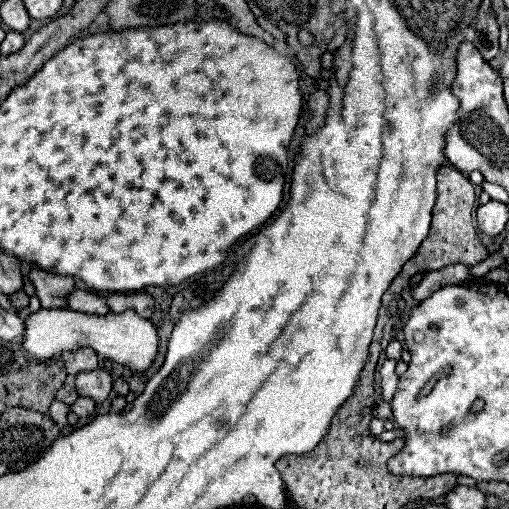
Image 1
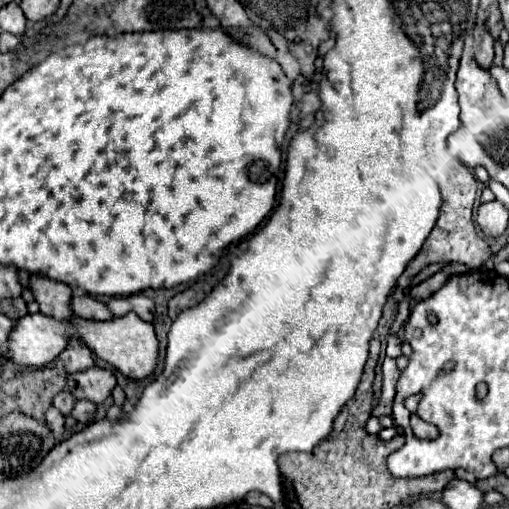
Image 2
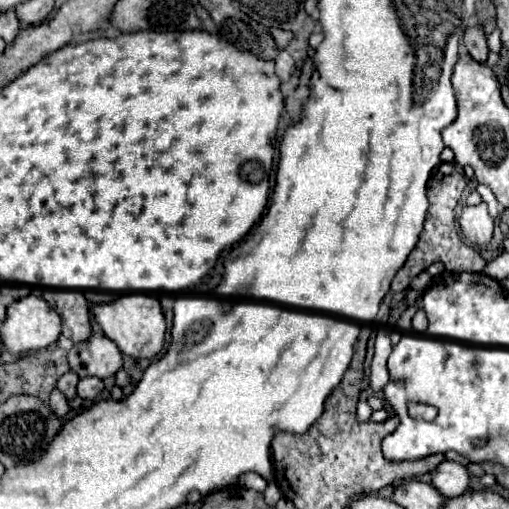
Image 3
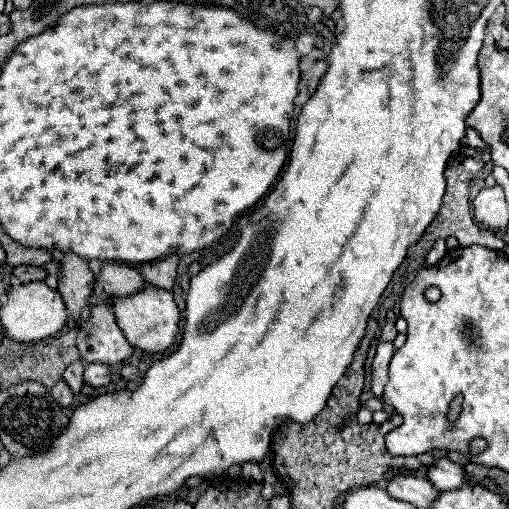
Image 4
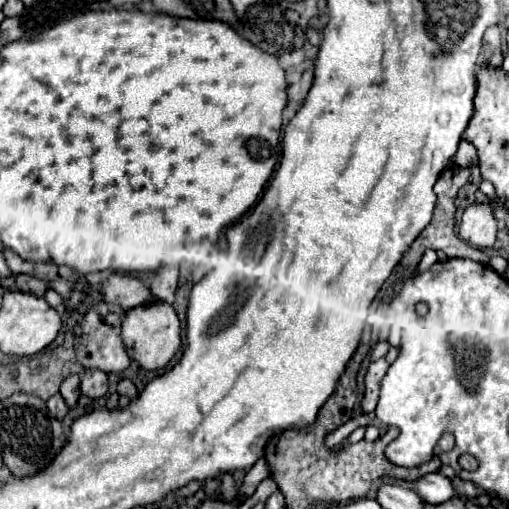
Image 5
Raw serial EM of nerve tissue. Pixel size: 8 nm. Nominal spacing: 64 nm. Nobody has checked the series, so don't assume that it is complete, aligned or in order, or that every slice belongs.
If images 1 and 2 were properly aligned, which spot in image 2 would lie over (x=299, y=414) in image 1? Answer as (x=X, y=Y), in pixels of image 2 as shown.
(x=303, y=411)

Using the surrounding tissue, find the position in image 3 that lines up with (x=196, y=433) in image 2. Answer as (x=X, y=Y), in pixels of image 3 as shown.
(x=192, y=416)

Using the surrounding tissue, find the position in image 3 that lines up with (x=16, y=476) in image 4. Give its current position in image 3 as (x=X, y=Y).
(x=15, y=495)

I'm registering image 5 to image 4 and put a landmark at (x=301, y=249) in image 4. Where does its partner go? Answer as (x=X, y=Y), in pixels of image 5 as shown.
(x=290, y=263)

